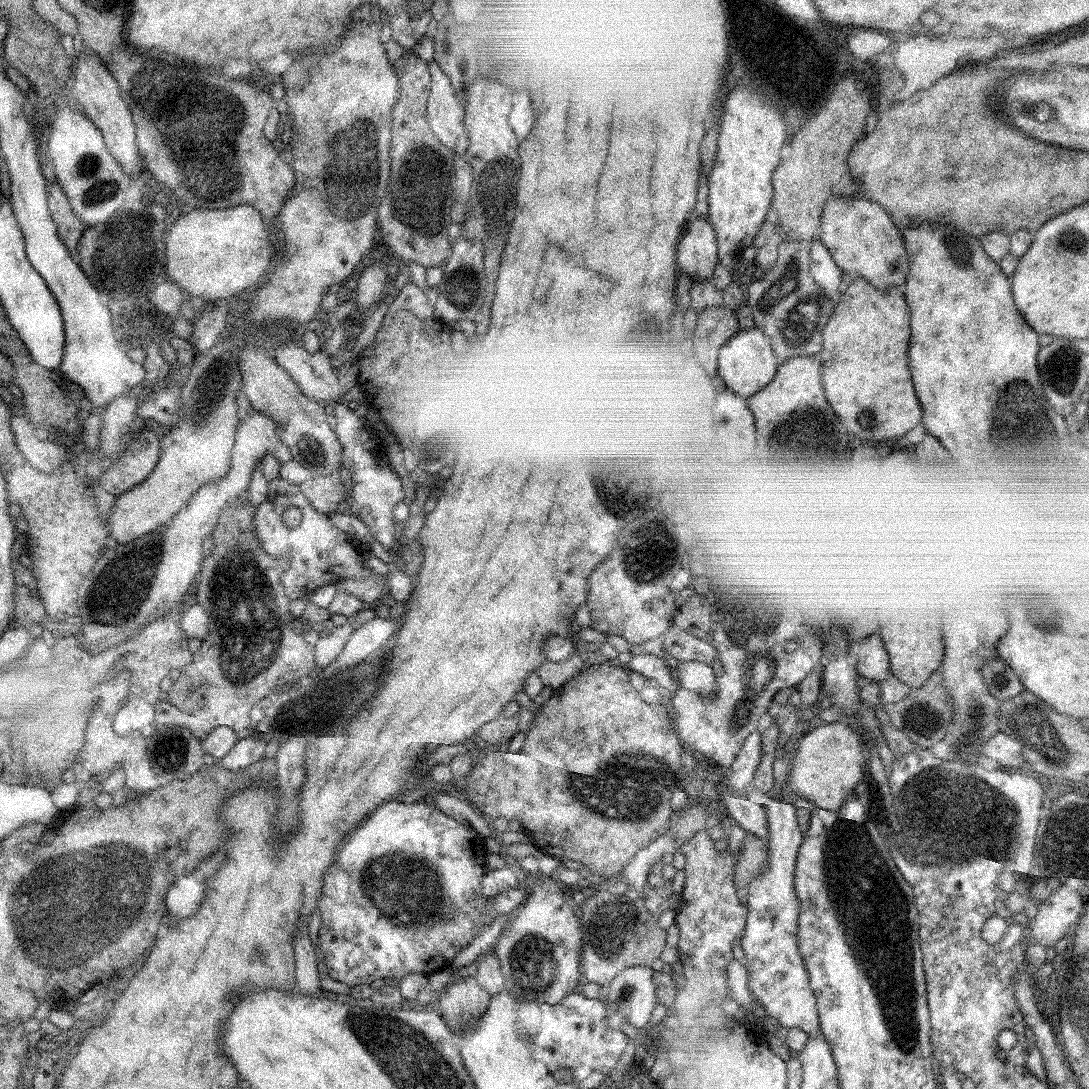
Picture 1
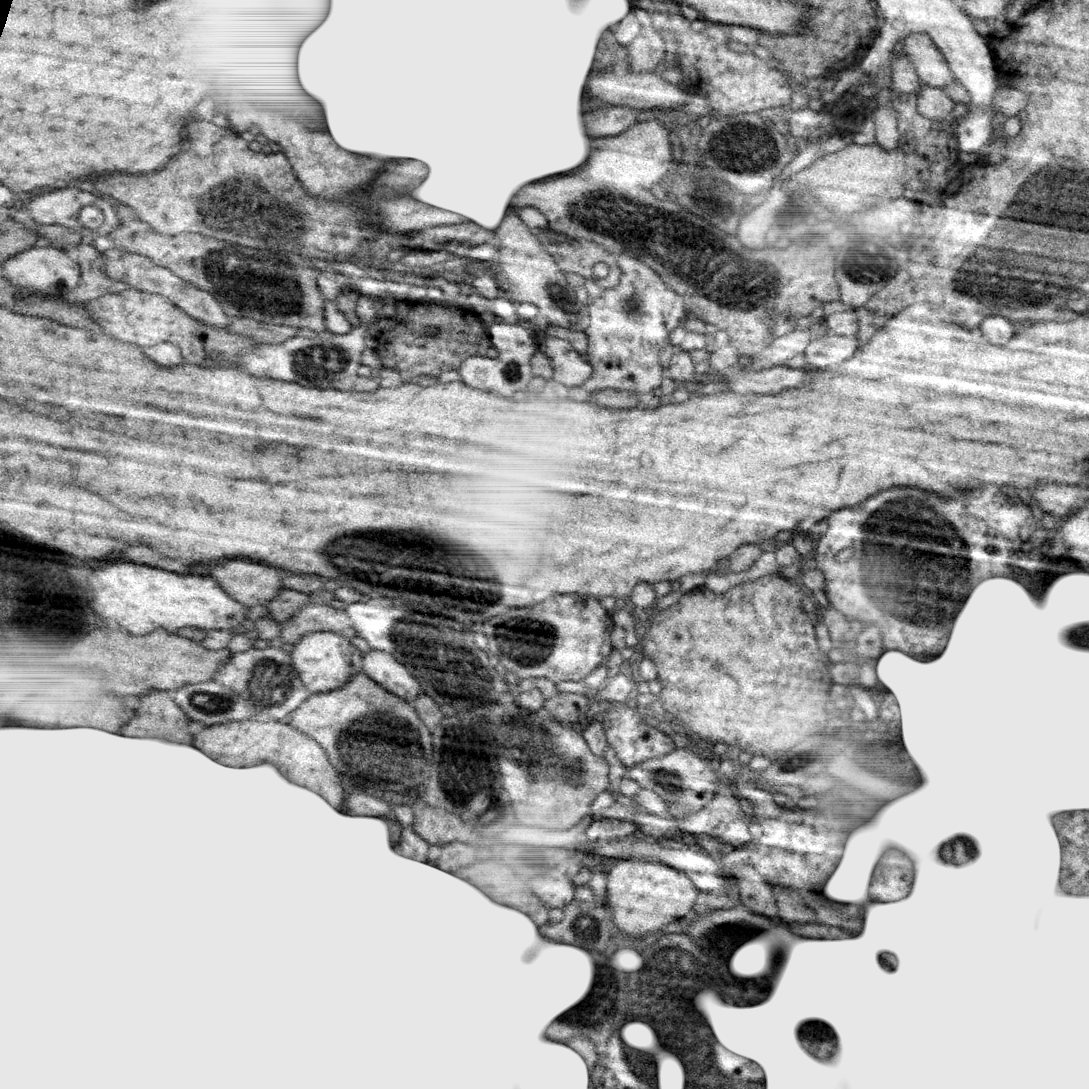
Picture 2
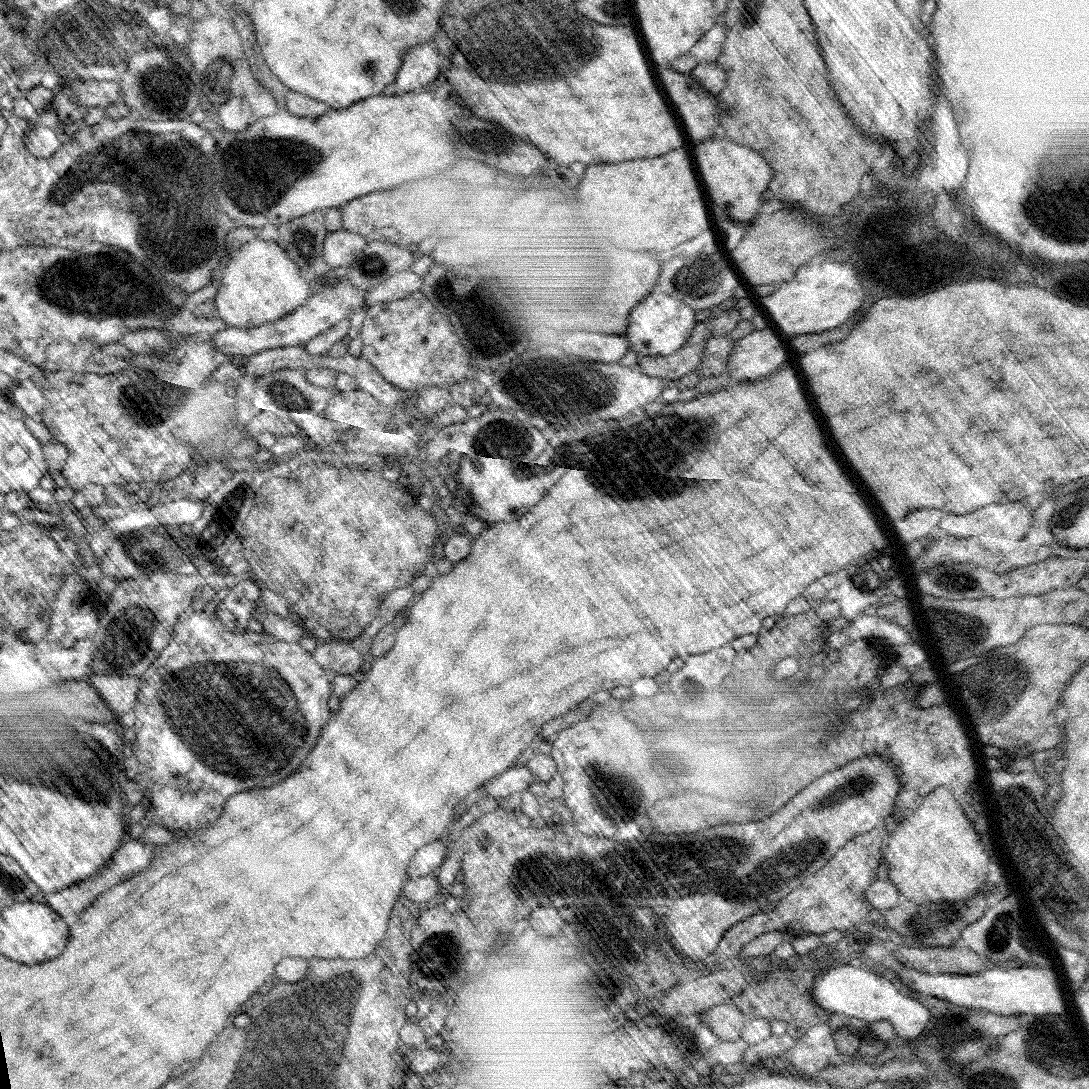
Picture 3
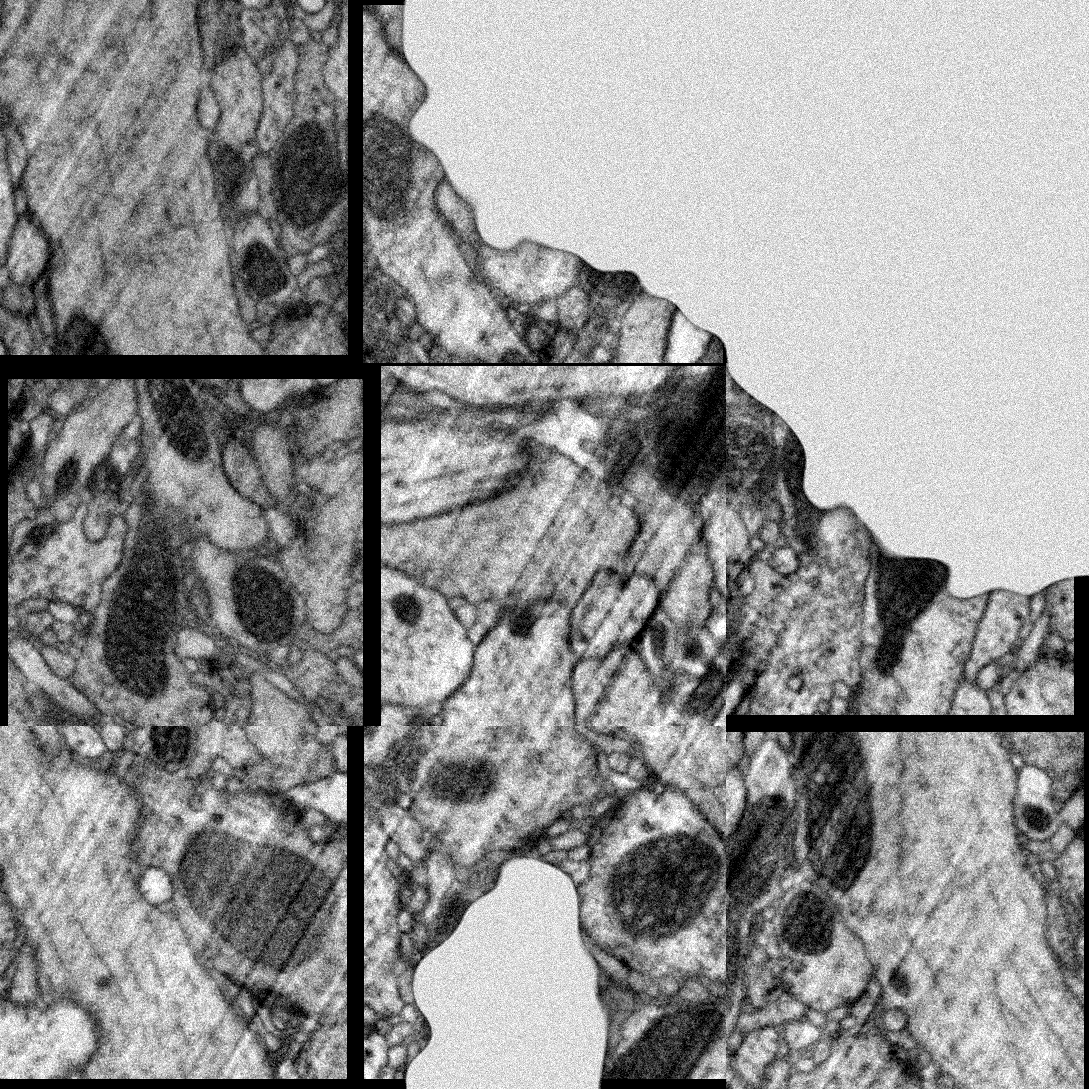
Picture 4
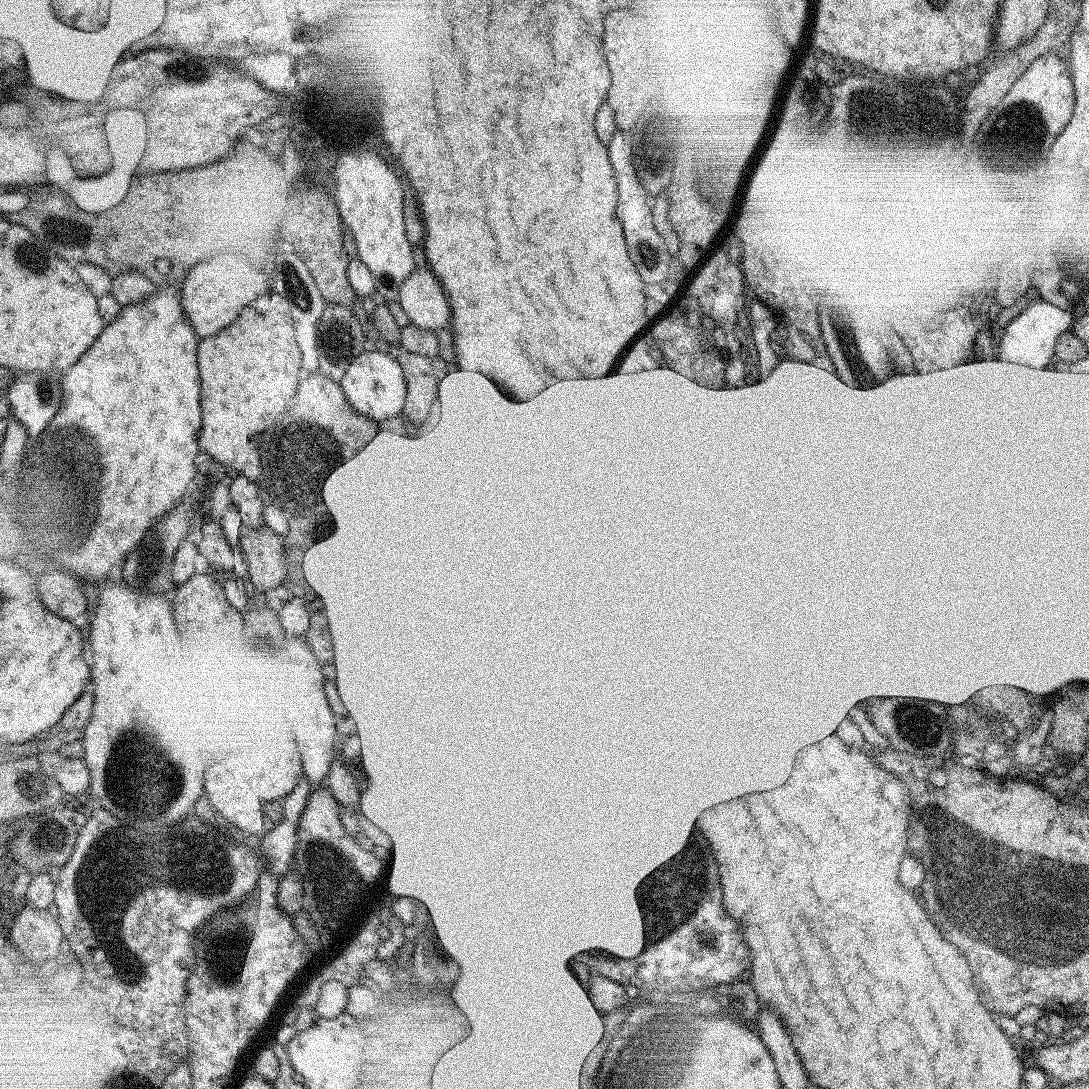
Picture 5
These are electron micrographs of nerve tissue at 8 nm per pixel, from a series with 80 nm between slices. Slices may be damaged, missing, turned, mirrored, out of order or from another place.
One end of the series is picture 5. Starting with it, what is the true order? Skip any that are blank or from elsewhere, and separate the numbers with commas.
5, 3, 2, 4, 1

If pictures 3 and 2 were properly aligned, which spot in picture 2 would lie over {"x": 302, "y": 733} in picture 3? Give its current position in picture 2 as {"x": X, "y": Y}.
{"x": 867, "y": 521}

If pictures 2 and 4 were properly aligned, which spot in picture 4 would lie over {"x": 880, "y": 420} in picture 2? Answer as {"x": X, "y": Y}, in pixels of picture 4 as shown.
{"x": 36, "y": 806}

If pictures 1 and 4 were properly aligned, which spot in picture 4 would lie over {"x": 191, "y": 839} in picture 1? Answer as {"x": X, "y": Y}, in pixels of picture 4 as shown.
{"x": 142, "y": 831}

